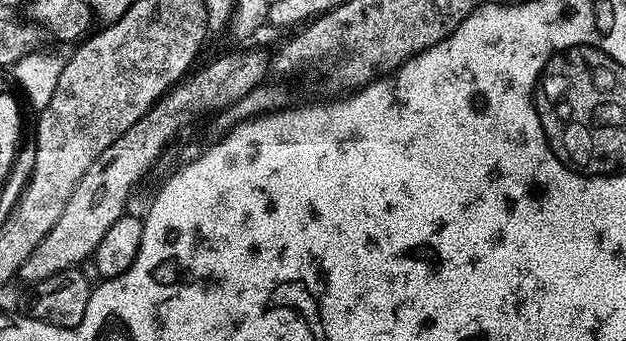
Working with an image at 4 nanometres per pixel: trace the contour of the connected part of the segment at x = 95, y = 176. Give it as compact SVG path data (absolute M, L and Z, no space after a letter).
M246 48L243 52L226 52L175 84L146 111L140 122L124 130L124 134L120 134L120 138L116 138L116 142L112 142L112 146L108 146L108 150L104 150L104 154L100 154L100 158L96 158L96 162L84 170L84 178L76 182L72 198L68 198L68 206L64 206L64 214L60 214L60 222L56 222L40 246L32 250L28 262L24 262L21 279L37 282L65 268L81 265L81 260L89 261L96 246L100 246L100 238L104 238L108 226L112 226L112 222L127 211L126 199L130 196L130 187L149 170L166 143L193 120L209 112L217 114L232 106L232 102L240 102L248 90L267 79L266 64L268 68L268 56L254 48Z

